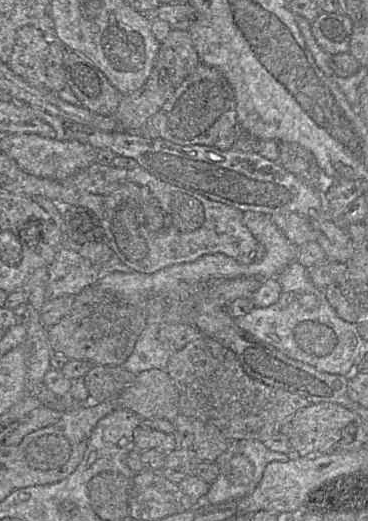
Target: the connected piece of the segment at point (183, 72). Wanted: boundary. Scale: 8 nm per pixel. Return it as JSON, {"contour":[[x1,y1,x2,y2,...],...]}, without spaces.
{"contour":[[171,29,160,42,155,68,158,68,160,83,176,89,200,63,189,31]]}

